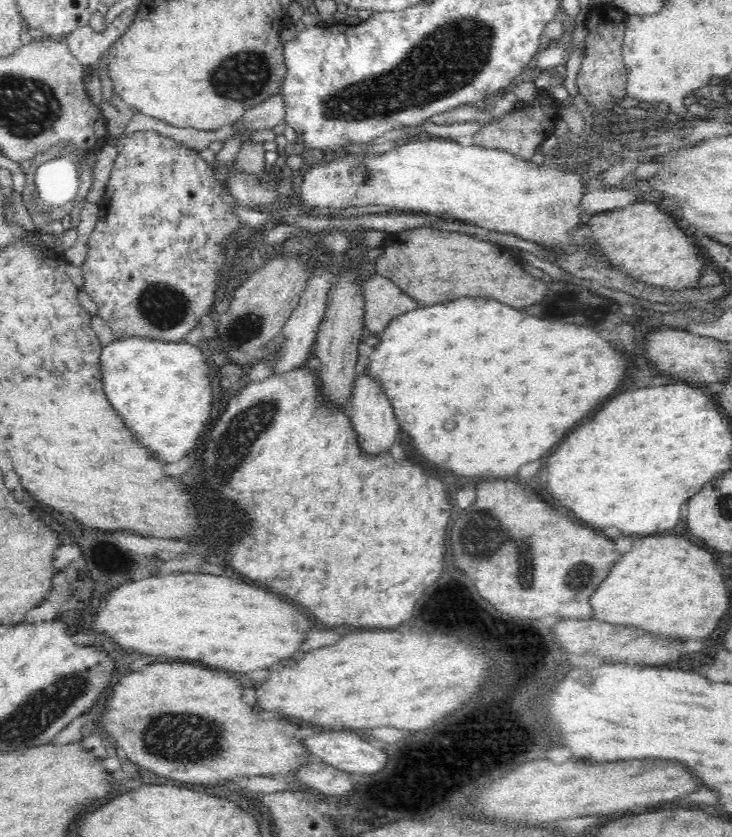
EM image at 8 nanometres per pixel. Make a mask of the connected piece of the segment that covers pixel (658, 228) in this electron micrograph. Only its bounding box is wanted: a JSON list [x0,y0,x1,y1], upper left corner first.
[586,201,703,290]

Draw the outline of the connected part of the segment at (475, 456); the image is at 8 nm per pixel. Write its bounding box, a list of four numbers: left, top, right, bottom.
[365,298,628,476]

